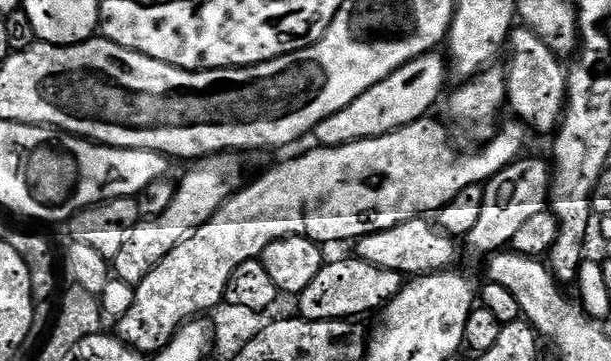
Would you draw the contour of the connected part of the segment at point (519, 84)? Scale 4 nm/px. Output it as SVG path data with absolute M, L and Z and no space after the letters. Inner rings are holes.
M524 27L514 28L509 34L507 49L508 52L513 52L505 75L509 96L507 105L510 110L513 108L512 116L528 126L532 132L534 129L537 133L552 134L561 124L569 82L562 58L553 53L551 47L547 47L547 43L543 43L543 39L535 35L535 31Z

